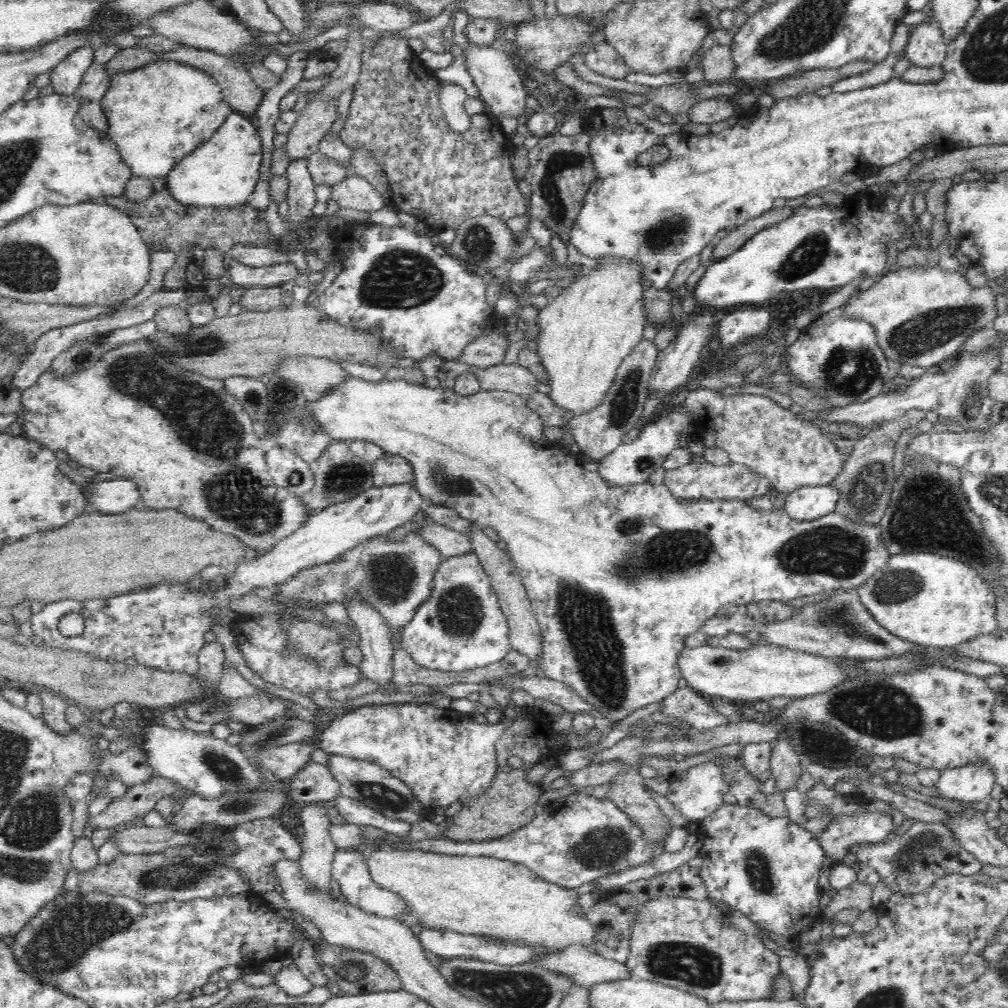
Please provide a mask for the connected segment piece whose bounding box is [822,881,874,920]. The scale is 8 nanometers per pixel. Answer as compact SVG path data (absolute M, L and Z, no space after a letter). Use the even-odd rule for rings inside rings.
M852 882L848 888L837 890L838 893L824 908L822 917L825 920L846 909L858 909L860 912L873 908L871 899L874 888L866 882Z

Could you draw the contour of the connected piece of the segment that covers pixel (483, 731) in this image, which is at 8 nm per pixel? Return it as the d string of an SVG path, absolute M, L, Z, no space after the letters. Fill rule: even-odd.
M392 703L382 705L364 705L357 709L348 709L340 711L337 718L331 722L330 726L322 731L320 736L320 751L325 754L337 754L337 756L344 756L360 761L368 761L376 763L389 770L392 775L396 775L396 778L408 783L408 786L414 790L414 793L420 797L420 801L428 808L428 816L434 814L436 808L448 808L453 802L461 800L462 806L464 806L471 798L477 797L485 792L490 786L492 779L496 772L496 757L494 750L494 743L500 738L500 735L504 732L504 729L511 723L511 719L502 717L496 724L483 724L476 723L473 720L471 714L460 713L453 709L437 708L431 703Z

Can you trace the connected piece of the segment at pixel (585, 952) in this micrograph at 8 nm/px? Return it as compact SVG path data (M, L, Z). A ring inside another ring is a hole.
M568 946L544 959L530 961L558 973L564 973L570 979L574 979L576 984L587 989L594 984L631 978L630 969L625 963L604 959L585 946Z

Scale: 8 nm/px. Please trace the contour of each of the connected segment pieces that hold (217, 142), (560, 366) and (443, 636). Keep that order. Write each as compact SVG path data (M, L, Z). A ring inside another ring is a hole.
M230 113L212 138L179 164L166 176L166 188L177 201L190 206L242 206L248 203L248 197L257 186L262 164L262 138L248 118Z
M604 255L598 259L598 267L577 276L562 294L550 300L539 310L537 348L540 359L550 375L551 388L547 397L554 405L568 410L576 416L596 408L610 386L617 366L632 352L643 338L642 331L647 324L644 312L644 265L636 257L620 258Z
M474 552L442 560L432 582L432 594L403 629L400 648L406 650L418 665L442 672L463 672L488 666L502 660L511 651L507 616L501 609L489 576Z

